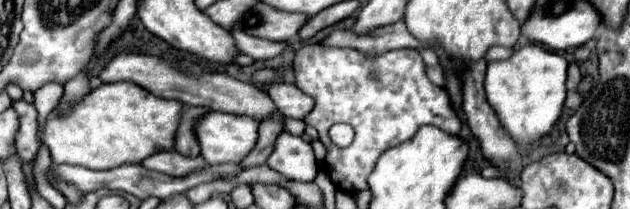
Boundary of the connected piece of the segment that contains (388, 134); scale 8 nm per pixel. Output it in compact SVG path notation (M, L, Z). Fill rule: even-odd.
M314 43L306 45L296 52L294 74L296 74L296 86L316 100L314 110L304 118L304 122L318 130L322 144L328 148L326 170L328 170L334 186L342 192L366 190L368 188L368 182L366 182L368 174L372 174L374 164L380 158L380 154L392 146L398 146L398 144L410 140L420 126L432 124L432 126L438 126L440 130L450 132L450 134L458 134L462 128L462 122L458 120L458 116L450 104L448 92L428 80L426 64L424 64L418 50L394 50L394 52L382 54L376 60L370 60L370 58L364 58L360 52L356 52L353 48L325 47ZM372 74L378 74L378 80L374 80ZM336 122L350 124L356 132L354 142L346 148L336 146L328 136L330 126Z

